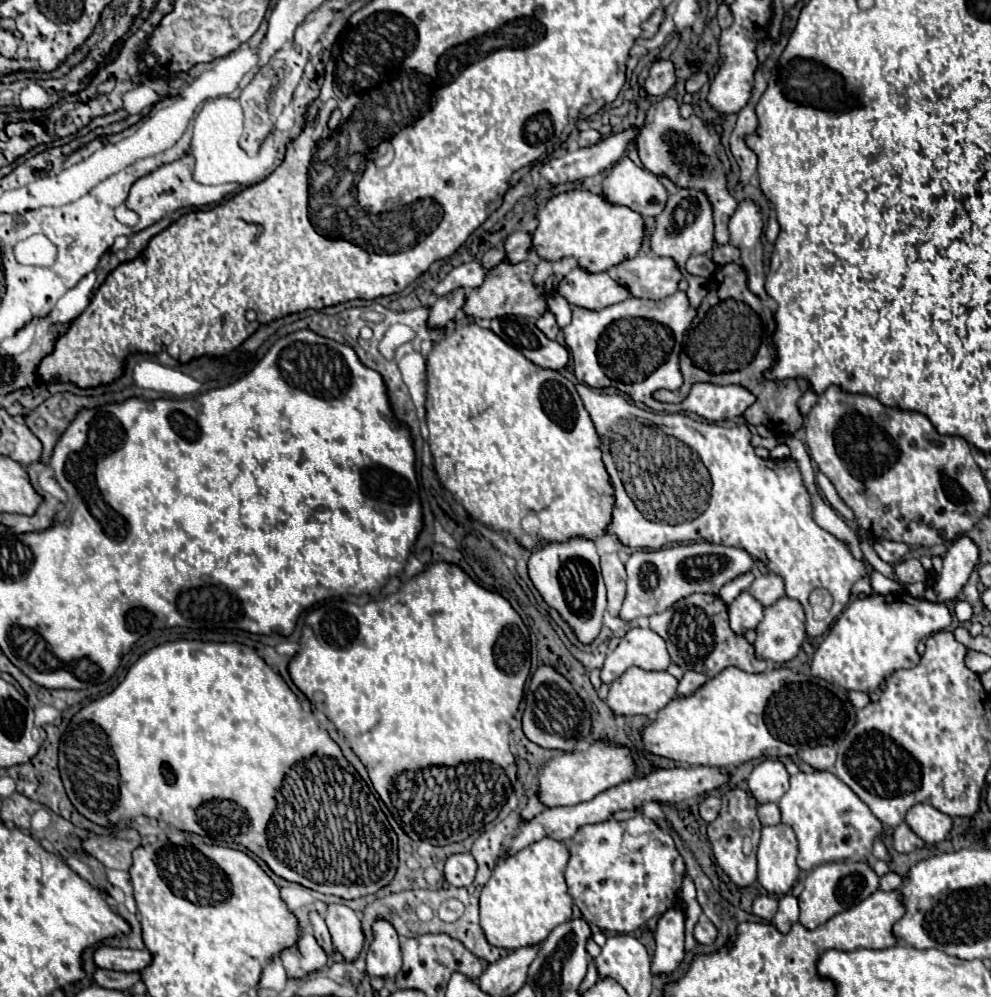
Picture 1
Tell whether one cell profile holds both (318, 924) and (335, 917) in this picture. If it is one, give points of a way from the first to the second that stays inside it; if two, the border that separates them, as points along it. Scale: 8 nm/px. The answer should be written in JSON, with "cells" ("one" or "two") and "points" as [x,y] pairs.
{"cells":"two","points":[[324,914],[326,926],[330,931],[332,944],[334,945],[335,950]]}

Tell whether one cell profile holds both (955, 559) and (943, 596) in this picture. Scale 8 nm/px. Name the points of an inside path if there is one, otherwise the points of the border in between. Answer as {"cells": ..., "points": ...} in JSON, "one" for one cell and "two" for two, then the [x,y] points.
{"cells":"one","points":[[957,578]]}

